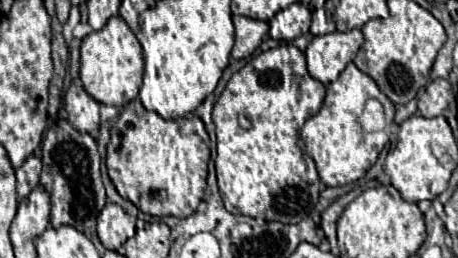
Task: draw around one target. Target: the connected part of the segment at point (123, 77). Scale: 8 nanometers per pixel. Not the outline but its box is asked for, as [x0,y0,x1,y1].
[80,16,144,108]

